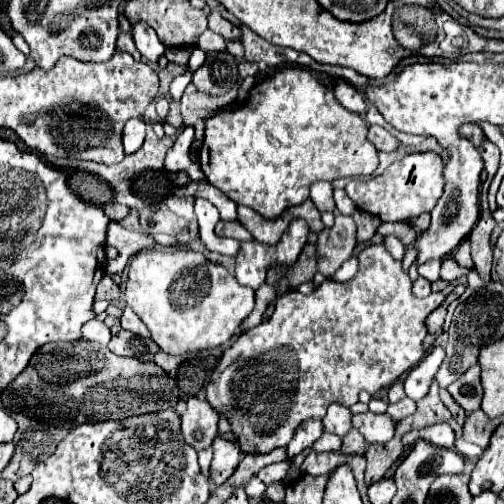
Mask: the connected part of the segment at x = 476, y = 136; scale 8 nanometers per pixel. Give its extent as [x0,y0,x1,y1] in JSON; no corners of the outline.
[459,124,483,146]

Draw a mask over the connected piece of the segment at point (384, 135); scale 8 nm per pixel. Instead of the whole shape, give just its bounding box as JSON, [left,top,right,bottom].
[367,125,399,152]

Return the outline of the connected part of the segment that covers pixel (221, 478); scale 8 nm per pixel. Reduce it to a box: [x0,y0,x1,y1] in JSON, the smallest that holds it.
[209,436,239,484]

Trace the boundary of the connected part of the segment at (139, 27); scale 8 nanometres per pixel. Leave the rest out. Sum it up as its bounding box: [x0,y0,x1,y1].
[131,22,165,60]

